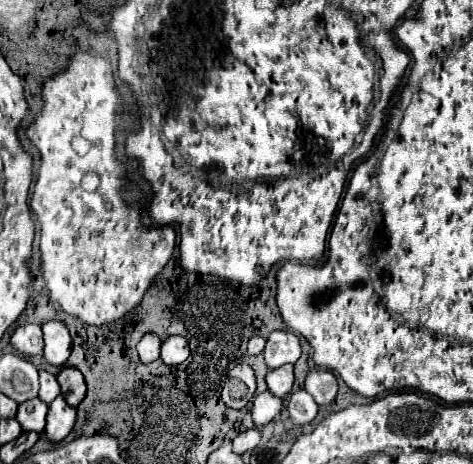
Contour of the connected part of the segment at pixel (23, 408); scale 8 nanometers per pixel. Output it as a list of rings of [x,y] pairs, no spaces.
[[[35,397],[35,399],[29,399],[19,405],[17,421],[21,423],[23,431],[41,433],[45,429],[45,415],[47,415],[47,405]]]

